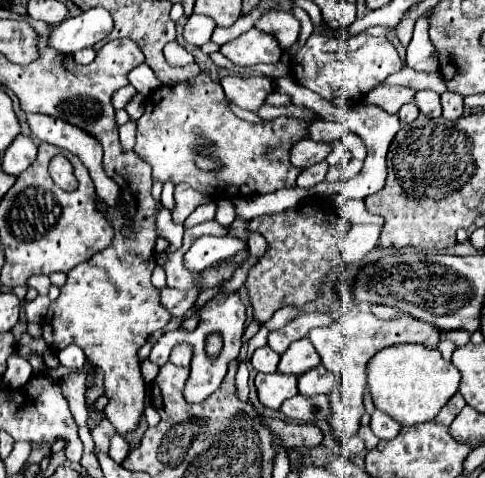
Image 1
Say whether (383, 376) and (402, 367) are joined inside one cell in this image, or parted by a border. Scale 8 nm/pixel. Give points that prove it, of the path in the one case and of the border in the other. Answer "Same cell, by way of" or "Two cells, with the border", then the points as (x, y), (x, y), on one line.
Same cell, by way of (395, 378)

